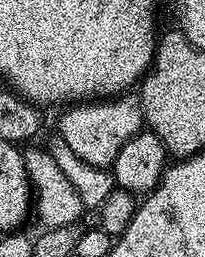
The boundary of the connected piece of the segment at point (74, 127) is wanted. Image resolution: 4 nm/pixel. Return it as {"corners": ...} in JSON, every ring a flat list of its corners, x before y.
{"corners":[[124,93,102,101,83,101,68,106,64,111,67,112,59,119,57,135,77,153,77,157,89,165,106,169,114,168,117,153,125,149,125,141,138,135,145,127,143,106,135,93]]}

